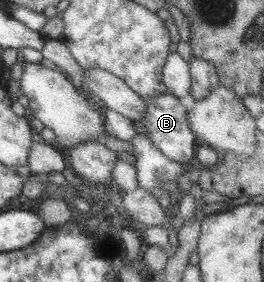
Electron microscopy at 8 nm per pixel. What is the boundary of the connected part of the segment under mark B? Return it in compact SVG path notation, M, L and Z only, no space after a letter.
M158 94L154 97L144 98L145 109L143 109L142 125L146 129L148 139L152 141L152 145L170 161L176 163L188 163L195 153L196 136L190 130L187 123L187 112L181 105L178 98L172 94Z

